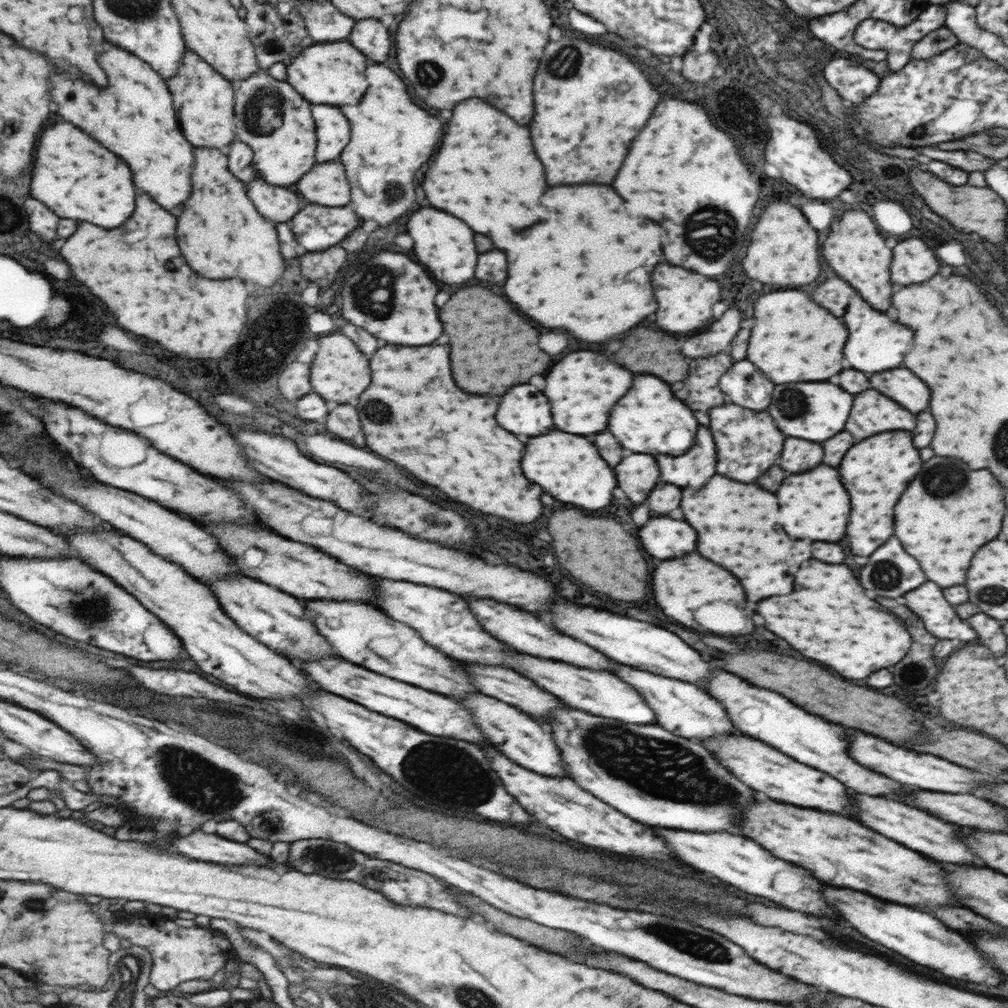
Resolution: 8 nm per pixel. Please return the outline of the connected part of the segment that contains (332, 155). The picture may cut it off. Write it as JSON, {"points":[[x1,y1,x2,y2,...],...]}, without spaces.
{"points":[[329,106,329,114,313,112,319,126,319,164,337,160,351,142,351,122,335,106]]}

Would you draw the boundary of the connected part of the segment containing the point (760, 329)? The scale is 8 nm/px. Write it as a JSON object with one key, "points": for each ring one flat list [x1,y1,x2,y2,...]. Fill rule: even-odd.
{"points":[[799,290,771,292,757,298,753,308,753,328,747,346,747,360,759,364,775,384,783,382,819,382,841,372,843,344,847,330,835,316]]}

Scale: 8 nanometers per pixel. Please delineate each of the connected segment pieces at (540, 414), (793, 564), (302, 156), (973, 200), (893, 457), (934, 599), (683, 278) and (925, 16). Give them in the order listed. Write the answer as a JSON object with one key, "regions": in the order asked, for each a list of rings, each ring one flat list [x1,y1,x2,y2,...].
{"regions":[[[519,384,501,396,499,402,499,424,507,432,539,436,547,430,555,430,549,414,547,398,531,384]],[[699,426,699,440,695,440,695,448,691,448,691,452,685,452,679,458,657,456,655,460,659,464,659,478,667,484,683,488,681,510,687,524,695,524,695,530,699,532,699,554,707,556,707,560,715,564,723,564,727,572,735,572,735,576,743,580,743,592,747,592,747,600,781,596,793,590,795,570,801,562,811,558,811,540,789,540,783,524,779,524,783,522,779,514,779,496,773,496,753,484,739,484,735,480,715,476,707,488,699,490,715,472,715,446,707,428]],[[267,70,239,82,237,86,237,132,239,140,255,150,255,168,259,178,275,186,297,184,317,164,317,126,311,114,311,102,305,100,291,82,281,82]],[[917,168,909,170,907,174,911,186,917,190,917,194,923,198,923,202,931,208,931,212,939,214,941,218,945,216,953,228,961,230,961,232,975,232,983,238,987,238,989,242,1001,242,1003,240,1003,226,1005,226,1005,204,1003,200,989,188,975,188,975,186,963,186,963,188,955,188,945,184,943,180,937,180,933,174,929,172,919,172]],[[883,432,851,446,839,466,839,480,849,494,851,512,847,520,847,544,851,554,869,556,893,534,893,504,907,482,919,472,921,462,909,432]],[[927,582,923,588,915,588,915,592,907,592,903,598,907,608,911,608,911,612,923,620,923,624,927,624,927,632,931,632,931,636,943,640,955,638,961,642,969,642,977,636,963,620,955,616,953,608,943,600,937,584]],[[659,264,659,268,655,268,655,296,659,296,659,312,655,312,657,326,669,332,693,334,711,322,711,306,719,302,721,290,715,280,677,266]],[[929,4,929,8,925,8,913,24,901,30,881,20,865,20,859,24,855,32,855,42,859,42,859,46,869,50,877,50,877,48,887,50,889,52,887,68,891,72,897,72,905,68,907,62,911,60,913,44,921,40,925,34,929,34,931,30,941,28,945,24,945,16,947,12,943,6]]]}

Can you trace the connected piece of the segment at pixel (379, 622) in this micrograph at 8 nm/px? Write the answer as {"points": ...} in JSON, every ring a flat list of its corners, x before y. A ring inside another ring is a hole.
{"points":[[311,600,307,602,309,616,319,626,321,634,325,634,331,644,339,650,339,654,363,668,371,668,371,672,379,672,383,676,391,676,395,680,403,680,407,684,419,684,419,688,431,688,431,692,443,692,447,696,465,698,469,694,479,694,479,690,467,680,465,670,451,658,447,658,437,648,425,644,419,634,395,622,375,608,351,602,333,602,333,600]]}

